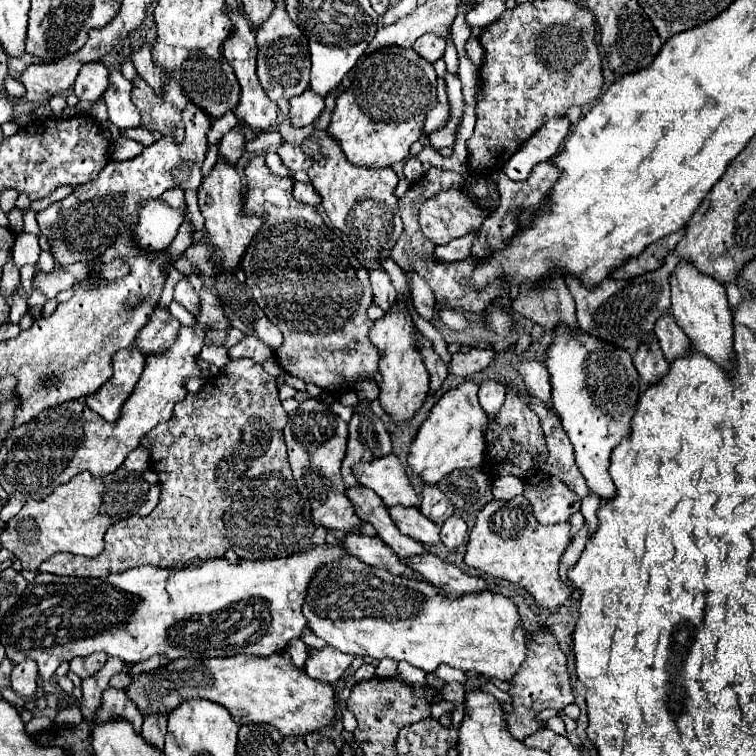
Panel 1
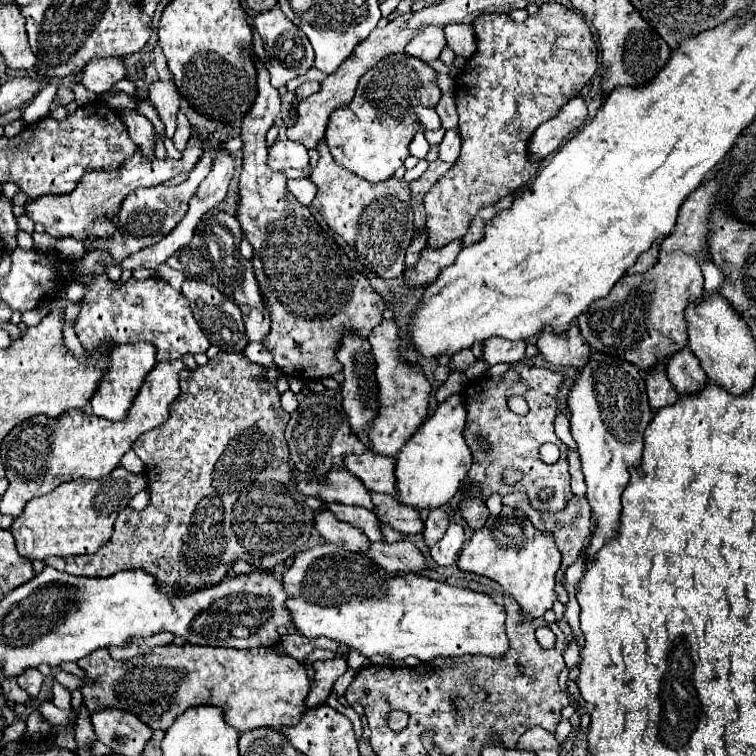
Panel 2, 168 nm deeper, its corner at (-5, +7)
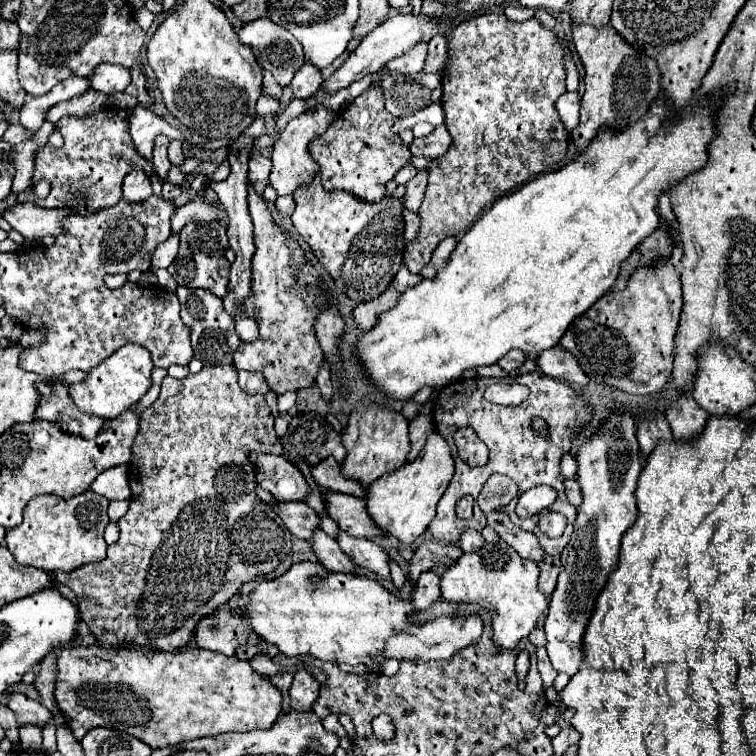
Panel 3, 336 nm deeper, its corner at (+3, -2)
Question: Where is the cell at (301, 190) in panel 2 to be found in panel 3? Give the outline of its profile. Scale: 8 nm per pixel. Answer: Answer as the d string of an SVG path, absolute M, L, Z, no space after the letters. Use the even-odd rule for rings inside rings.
M292 195L278 197L276 199L276 209L278 209L280 217L290 217L294 213L294 197Z

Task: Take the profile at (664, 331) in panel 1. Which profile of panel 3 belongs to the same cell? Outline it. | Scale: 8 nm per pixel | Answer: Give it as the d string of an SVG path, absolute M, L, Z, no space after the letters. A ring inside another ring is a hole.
M690 393L672 401L672 405L666 411L666 419L670 423L670 429L676 441L696 439L708 421L708 413L704 413L698 407L698 403L688 395Z

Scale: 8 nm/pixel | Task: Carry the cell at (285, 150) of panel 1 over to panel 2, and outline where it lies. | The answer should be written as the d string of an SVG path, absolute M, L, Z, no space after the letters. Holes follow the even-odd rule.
M280 140L270 146L268 164L272 170L286 170L286 168L304 168L308 164L308 150L292 140Z

